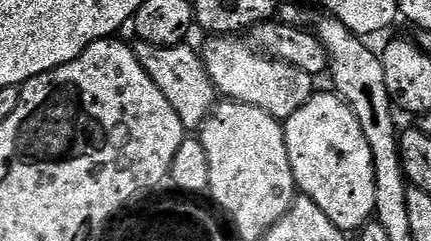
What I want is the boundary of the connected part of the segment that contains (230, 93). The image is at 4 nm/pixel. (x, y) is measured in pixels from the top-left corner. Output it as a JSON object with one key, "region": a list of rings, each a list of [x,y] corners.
{"region":[[[213,37],[208,41],[210,43],[203,47],[205,68],[218,92],[226,100],[255,105],[263,109],[263,113],[271,113],[271,117],[284,121],[291,117],[291,113],[303,109],[303,105],[307,105],[307,101],[315,94],[314,76],[283,61],[262,55],[244,38]]]}

